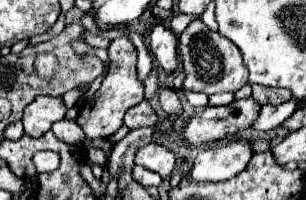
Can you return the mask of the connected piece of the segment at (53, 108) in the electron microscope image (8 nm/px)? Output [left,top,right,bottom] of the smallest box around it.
[21,95,67,137]

